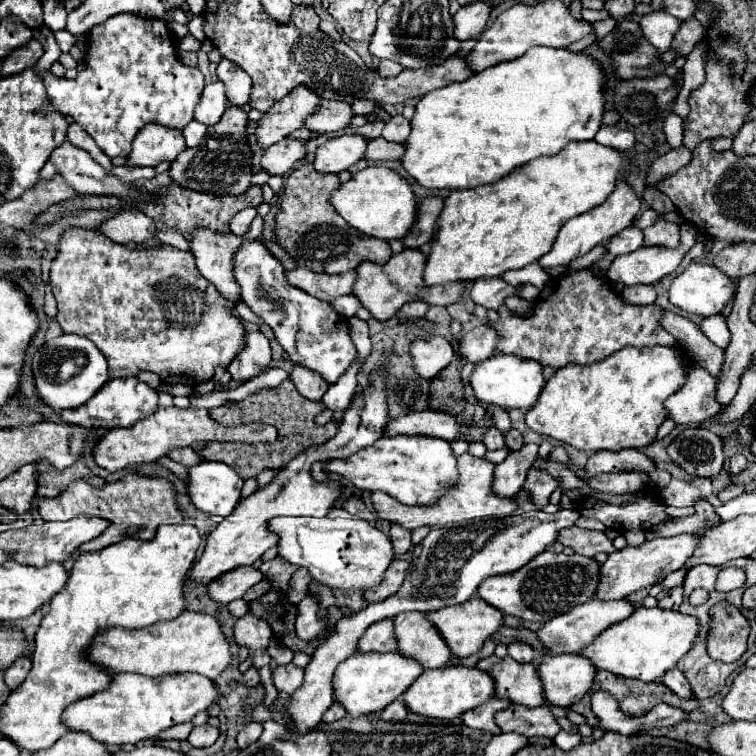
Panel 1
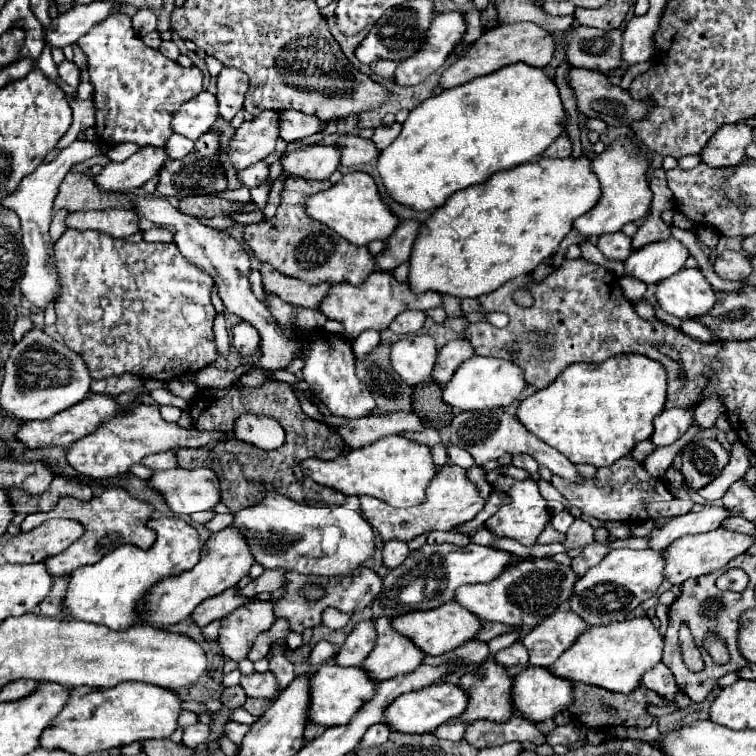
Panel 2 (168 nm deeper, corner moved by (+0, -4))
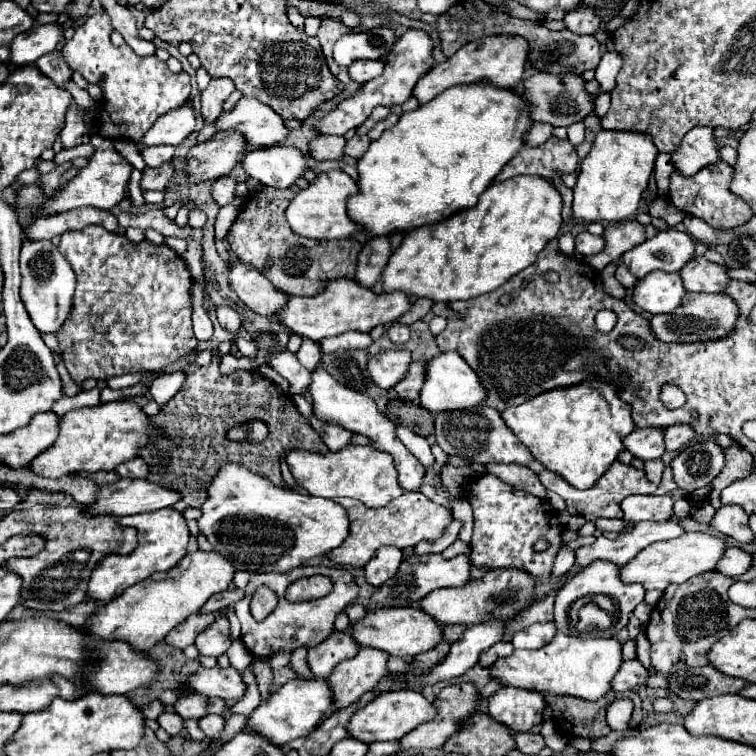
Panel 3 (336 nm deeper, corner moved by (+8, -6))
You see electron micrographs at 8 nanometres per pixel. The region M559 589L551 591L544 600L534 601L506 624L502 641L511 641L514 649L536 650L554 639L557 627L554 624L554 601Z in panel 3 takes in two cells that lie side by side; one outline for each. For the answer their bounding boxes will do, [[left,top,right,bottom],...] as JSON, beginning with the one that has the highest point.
[[502,589,559,641],[511,621,557,650]]

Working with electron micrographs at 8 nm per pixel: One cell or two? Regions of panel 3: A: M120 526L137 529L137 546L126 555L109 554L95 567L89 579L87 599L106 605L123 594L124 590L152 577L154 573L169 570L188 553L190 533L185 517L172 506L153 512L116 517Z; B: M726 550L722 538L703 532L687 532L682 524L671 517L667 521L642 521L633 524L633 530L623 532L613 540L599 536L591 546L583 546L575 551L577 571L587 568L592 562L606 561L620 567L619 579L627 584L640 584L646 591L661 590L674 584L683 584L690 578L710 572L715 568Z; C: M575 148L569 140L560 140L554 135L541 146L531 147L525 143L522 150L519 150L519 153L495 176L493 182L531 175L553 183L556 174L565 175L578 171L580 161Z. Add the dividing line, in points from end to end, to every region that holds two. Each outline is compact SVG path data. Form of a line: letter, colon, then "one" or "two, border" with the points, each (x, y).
A: one
B: two, border (684, 533), (670, 539), (654, 541), (650, 545), (643, 547), (620, 567)
C: one

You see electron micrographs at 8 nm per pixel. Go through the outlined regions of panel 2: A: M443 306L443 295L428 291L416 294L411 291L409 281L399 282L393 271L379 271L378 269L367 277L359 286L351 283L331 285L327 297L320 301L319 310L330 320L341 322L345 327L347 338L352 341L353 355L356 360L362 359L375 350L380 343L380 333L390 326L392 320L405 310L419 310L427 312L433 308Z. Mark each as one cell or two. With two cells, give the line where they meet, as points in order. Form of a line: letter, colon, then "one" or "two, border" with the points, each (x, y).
A: two, border (379, 333), (375, 329), (366, 329), (351, 339)

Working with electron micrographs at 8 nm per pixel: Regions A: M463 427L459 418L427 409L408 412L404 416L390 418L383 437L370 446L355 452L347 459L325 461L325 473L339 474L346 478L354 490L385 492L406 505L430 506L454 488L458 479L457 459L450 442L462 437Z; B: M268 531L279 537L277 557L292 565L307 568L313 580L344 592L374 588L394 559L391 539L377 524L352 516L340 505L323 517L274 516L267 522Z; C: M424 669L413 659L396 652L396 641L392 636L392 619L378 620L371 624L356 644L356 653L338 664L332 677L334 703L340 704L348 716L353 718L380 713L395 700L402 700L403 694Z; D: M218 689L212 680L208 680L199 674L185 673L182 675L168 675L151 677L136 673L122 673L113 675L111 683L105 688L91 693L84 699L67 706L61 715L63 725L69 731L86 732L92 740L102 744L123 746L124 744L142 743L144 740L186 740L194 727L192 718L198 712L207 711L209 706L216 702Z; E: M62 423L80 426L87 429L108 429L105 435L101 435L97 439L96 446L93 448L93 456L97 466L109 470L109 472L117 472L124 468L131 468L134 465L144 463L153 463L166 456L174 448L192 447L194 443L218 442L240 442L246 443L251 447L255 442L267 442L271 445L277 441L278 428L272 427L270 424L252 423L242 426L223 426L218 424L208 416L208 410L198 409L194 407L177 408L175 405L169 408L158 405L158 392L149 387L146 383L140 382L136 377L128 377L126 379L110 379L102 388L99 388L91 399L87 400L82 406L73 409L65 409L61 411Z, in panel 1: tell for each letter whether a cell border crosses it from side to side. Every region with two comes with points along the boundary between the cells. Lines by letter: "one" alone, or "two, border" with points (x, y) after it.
A: two, border (383, 436), (399, 434), (429, 435), (442, 437), (448, 441)
B: one
C: two, border (395, 651), (375, 651), (356, 653)
D: two, border (190, 723), (182, 722), (175, 724), (159, 732), (154, 738)
E: two, border (158, 405), (149, 415), (138, 419), (128, 426), (115, 426), (108, 429)

